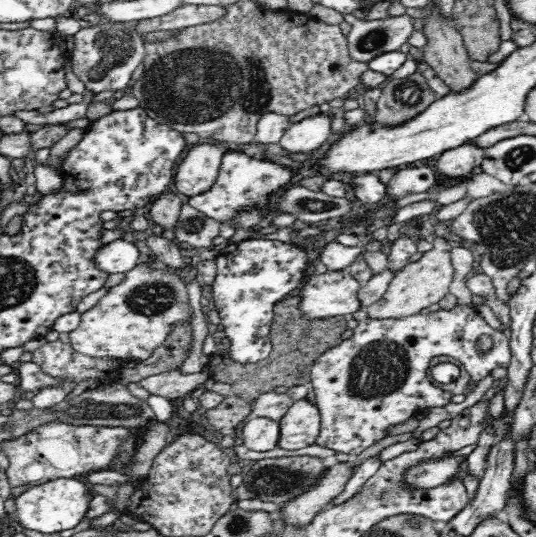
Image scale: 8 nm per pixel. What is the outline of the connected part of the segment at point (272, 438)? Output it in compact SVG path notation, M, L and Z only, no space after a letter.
M252 416L243 426L241 439L244 448L252 452L266 452L277 446L279 436L279 422L271 418Z

